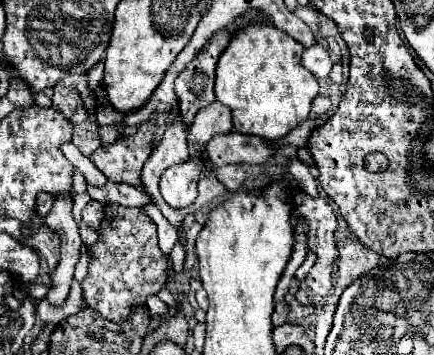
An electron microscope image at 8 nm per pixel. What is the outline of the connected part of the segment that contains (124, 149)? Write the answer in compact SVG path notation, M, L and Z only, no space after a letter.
M141 122L137 132L129 138L119 138L109 146L97 148L91 162L105 174L109 182L125 182L141 186L141 168L153 152L155 122Z

